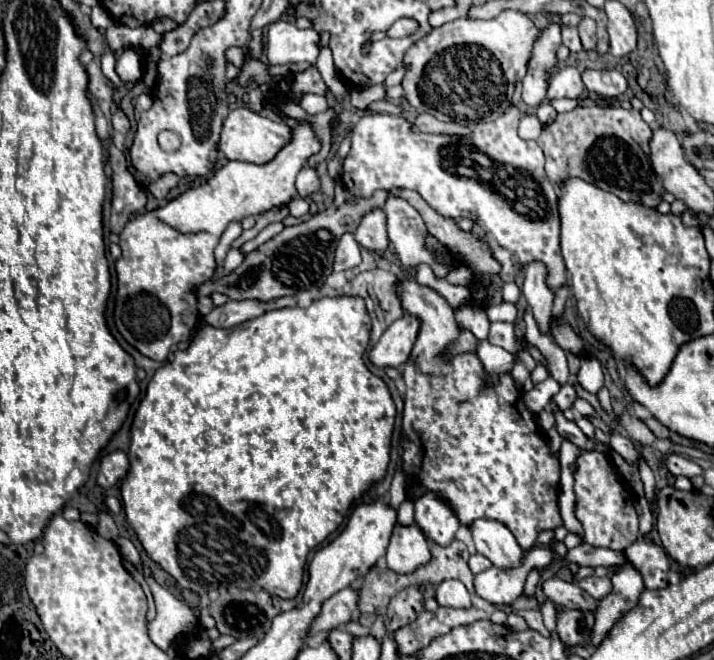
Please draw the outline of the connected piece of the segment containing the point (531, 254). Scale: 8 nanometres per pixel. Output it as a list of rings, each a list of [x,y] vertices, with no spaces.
[[[511,105],[499,119],[489,123],[477,123],[469,135],[449,137],[413,131],[411,123],[401,115],[365,113],[355,125],[351,149],[343,161],[341,181],[353,197],[371,197],[377,189],[395,187],[417,191],[439,215],[453,221],[467,217],[475,223],[471,233],[475,233],[481,241],[489,245],[493,259],[501,263],[499,277],[503,281],[515,281],[523,267],[533,261],[541,261],[547,269],[547,287],[557,291],[559,287],[567,285],[567,269],[559,249],[557,193],[553,183],[545,175],[541,147],[535,141],[527,141],[517,135],[517,125],[521,117],[523,113],[519,111],[519,107]]]

